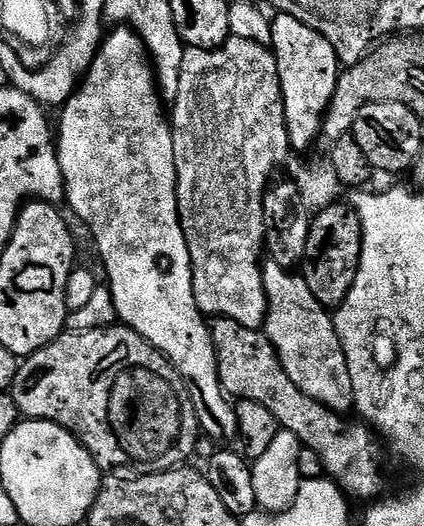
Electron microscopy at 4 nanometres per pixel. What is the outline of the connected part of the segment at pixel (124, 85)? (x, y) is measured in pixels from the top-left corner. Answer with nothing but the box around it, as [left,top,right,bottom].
[56,27,238,443]

